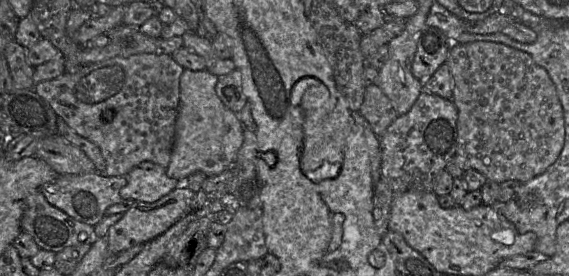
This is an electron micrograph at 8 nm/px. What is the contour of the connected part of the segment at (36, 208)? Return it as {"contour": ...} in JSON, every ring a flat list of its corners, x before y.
{"contour":[[39,190,32,192,26,199,24,213,21,218,21,229,22,232,33,238,40,250,51,251,55,254,67,247,81,243,93,244,97,239,95,226,76,221,60,209,52,206]]}

